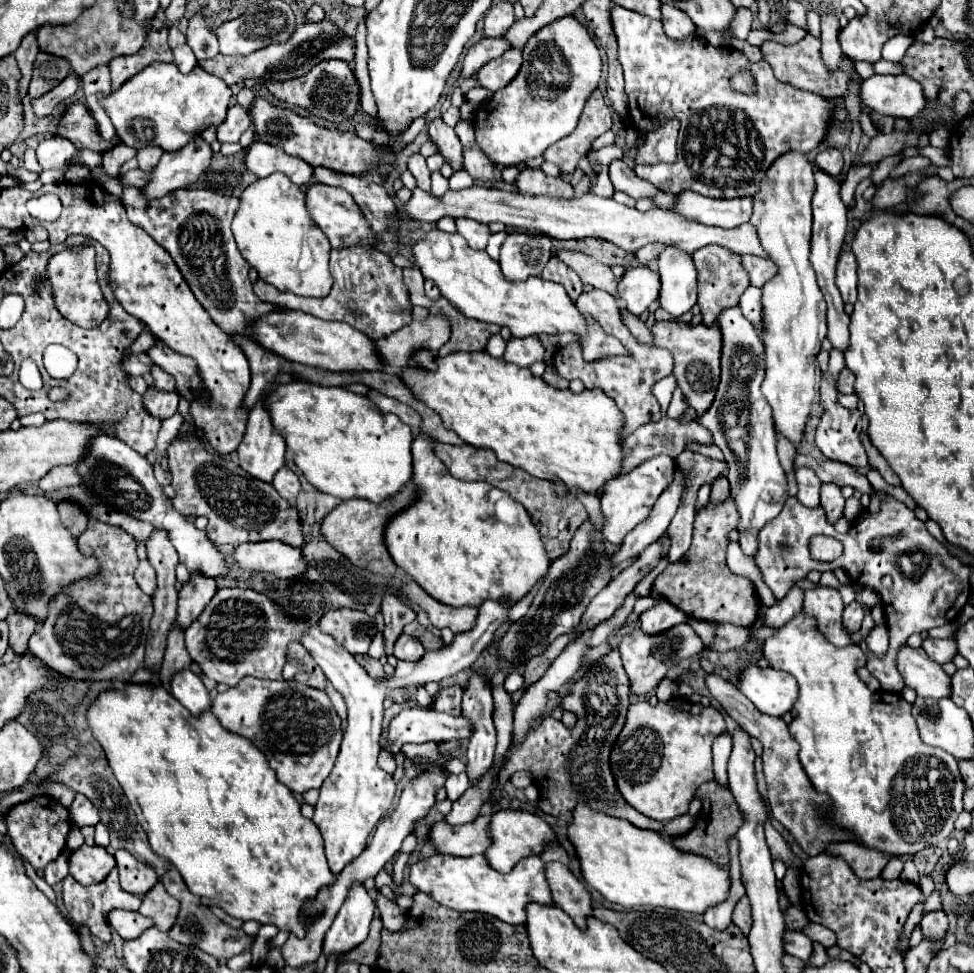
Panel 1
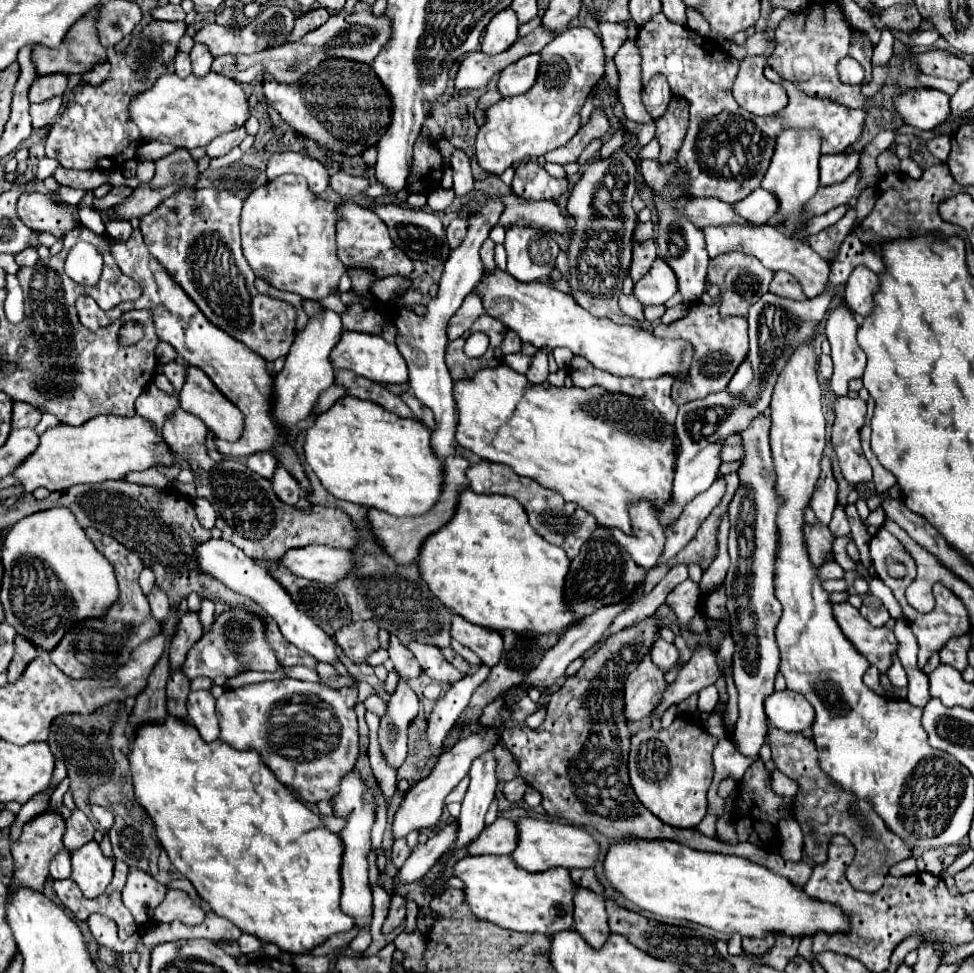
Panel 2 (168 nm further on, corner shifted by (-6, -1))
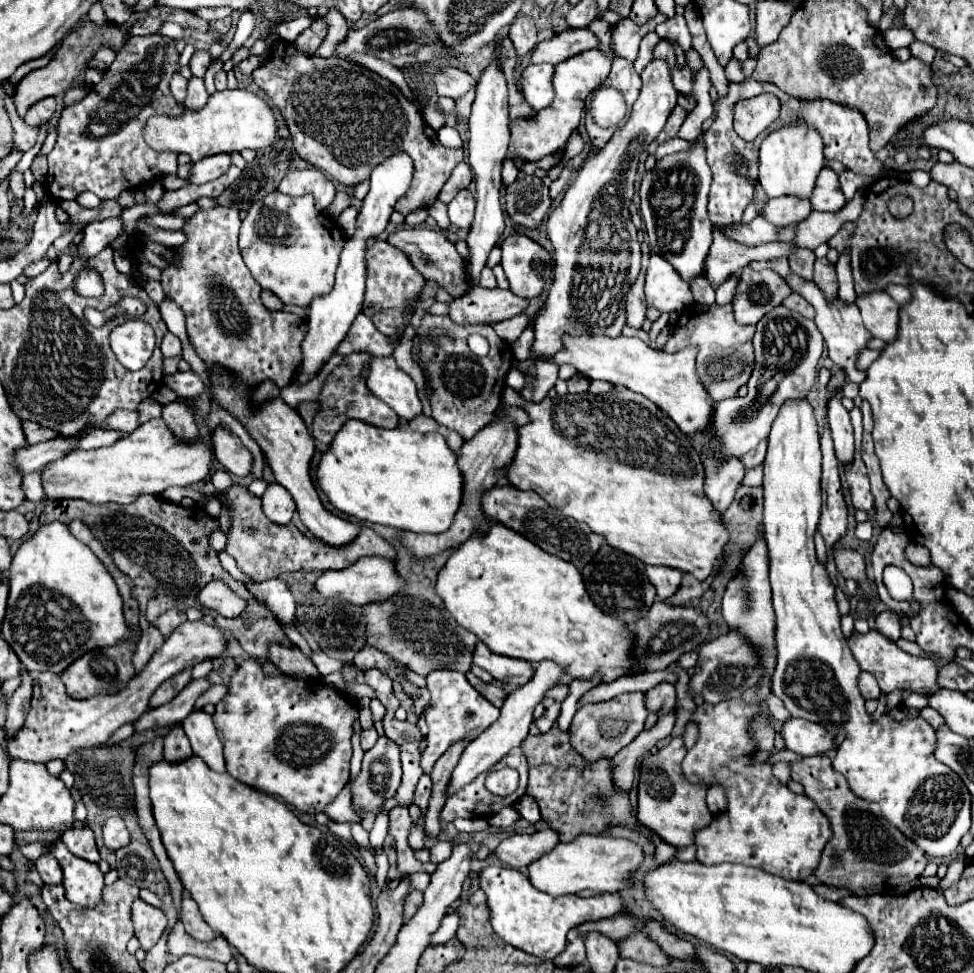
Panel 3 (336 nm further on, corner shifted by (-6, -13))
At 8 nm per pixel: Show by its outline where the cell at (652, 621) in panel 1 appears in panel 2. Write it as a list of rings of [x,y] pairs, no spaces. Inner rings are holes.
[[[659,634],[655,636],[655,646],[651,648],[651,658],[661,670],[669,670],[679,660],[679,650],[675,644],[663,640]]]

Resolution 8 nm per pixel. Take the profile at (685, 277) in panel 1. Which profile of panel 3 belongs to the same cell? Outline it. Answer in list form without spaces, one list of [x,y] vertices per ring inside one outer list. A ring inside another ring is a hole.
[[[695,144],[691,150],[681,150],[677,154],[669,154],[663,160],[655,164],[653,170],[647,170],[641,182],[641,218],[645,222],[647,230],[647,244],[653,252],[657,252],[661,258],[671,262],[675,270],[681,274],[685,282],[691,282],[697,274],[705,270],[705,258],[713,240],[713,224],[707,216],[707,196],[711,188],[711,170],[705,162],[705,150],[703,146]]]

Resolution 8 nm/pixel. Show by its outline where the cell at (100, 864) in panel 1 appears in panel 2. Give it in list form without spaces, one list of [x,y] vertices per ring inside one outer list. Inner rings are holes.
[[[95,840],[87,842],[71,854],[71,878],[79,884],[87,898],[97,898],[113,878],[113,860],[107,858]]]

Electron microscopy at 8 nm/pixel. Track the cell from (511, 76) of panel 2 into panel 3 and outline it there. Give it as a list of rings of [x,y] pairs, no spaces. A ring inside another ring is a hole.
[[[531,64],[525,68],[525,72],[521,74],[521,92],[525,96],[525,100],[533,106],[533,110],[541,110],[547,108],[553,98],[555,98],[555,90],[551,84],[555,66],[551,64]]]

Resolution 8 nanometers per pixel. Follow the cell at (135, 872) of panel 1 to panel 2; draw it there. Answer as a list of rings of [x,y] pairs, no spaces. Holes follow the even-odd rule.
[[[129,868],[127,884],[123,888],[123,904],[131,910],[135,922],[139,926],[145,926],[151,922],[153,916],[149,912],[153,912],[153,908],[165,898],[165,892],[167,888],[155,882],[155,878],[151,878],[147,872]]]

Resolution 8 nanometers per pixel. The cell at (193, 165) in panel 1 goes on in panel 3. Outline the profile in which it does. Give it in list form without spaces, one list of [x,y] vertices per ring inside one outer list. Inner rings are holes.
[[[109,218],[103,222],[91,222],[83,230],[83,238],[77,244],[77,256],[81,260],[89,260],[97,256],[109,242],[113,242],[119,234],[123,234],[121,218]]]

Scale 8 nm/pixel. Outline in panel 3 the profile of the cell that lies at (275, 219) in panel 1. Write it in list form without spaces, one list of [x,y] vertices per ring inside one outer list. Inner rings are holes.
[[[279,190],[249,208],[239,232],[239,250],[253,278],[283,304],[295,306],[309,306],[315,296],[331,290],[343,244],[345,236],[337,222],[319,212],[311,196],[293,198]],[[261,216],[289,216],[289,222],[259,222]],[[283,226],[287,228],[287,236],[283,236]]]

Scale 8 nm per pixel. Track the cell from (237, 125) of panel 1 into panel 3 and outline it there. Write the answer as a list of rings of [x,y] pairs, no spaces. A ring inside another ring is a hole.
[[[227,154],[211,156],[199,162],[193,162],[191,174],[189,174],[189,184],[205,184],[211,180],[217,180],[221,174],[225,174],[231,166],[231,158]]]

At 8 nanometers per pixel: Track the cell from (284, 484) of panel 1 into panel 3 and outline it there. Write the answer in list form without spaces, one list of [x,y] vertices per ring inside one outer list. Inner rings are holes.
[[[271,484],[265,490],[261,504],[263,504],[263,514],[271,522],[275,522],[275,524],[289,524],[291,522],[291,516],[295,512],[295,502],[293,502],[291,494],[281,484]]]

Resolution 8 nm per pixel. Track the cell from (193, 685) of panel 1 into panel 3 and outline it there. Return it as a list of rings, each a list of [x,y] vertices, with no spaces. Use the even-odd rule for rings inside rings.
[[[191,712],[183,720],[183,730],[191,742],[193,754],[199,756],[211,770],[225,772],[223,744],[217,736],[211,716],[205,712]]]

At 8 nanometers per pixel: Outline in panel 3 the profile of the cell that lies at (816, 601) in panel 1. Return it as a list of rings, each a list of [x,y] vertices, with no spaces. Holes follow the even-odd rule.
[[[871,630],[869,634],[853,634],[849,638],[849,648],[857,660],[857,664],[861,666],[863,672],[871,672],[877,682],[881,692],[889,694],[893,690],[909,690],[909,692],[917,692],[917,694],[935,694],[935,690],[939,690],[937,684],[937,666],[933,660],[929,658],[917,658],[911,656],[907,652],[903,652],[893,640],[883,638],[879,632]]]

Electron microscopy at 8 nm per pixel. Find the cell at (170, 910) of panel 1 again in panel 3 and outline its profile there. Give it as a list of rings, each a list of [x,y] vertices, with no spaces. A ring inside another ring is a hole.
[[[191,896],[183,898],[181,920],[183,920],[183,926],[185,926],[187,934],[191,934],[195,940],[211,942],[213,938],[217,938],[217,932],[215,932],[215,930],[213,930],[205,920],[203,920],[197,902],[195,902]]]

